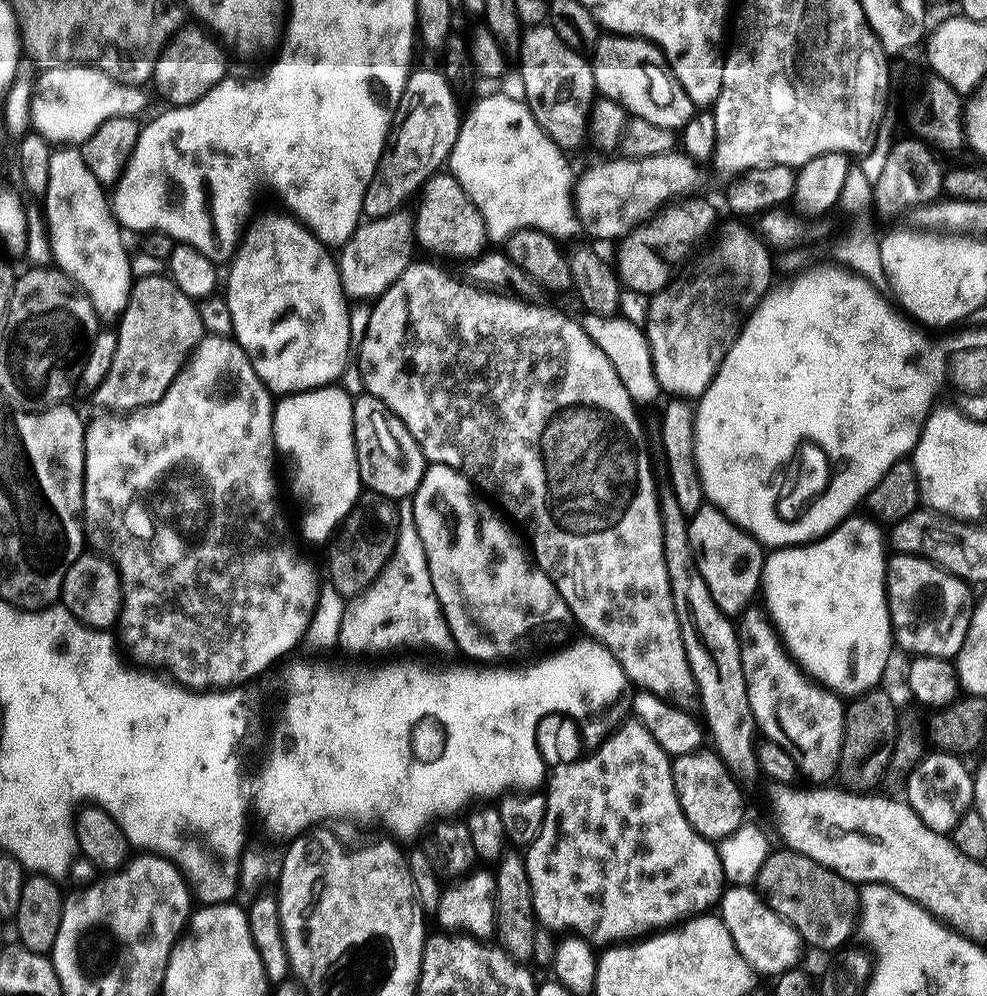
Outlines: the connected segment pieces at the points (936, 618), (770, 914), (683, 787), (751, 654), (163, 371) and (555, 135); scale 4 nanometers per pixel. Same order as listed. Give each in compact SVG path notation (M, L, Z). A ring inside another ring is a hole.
M921 556L887 557L884 569L884 595L888 597L888 617L895 643L913 657L954 658L962 650L970 615L969 585L959 576L939 568Z
M729 887L720 897L718 915L732 931L734 942L748 965L757 973L765 972L769 978L775 978L786 969L797 967L801 963L802 938L796 933L795 926L787 924L770 905L764 903L760 893L751 887Z
M697 750L672 760L673 784L692 829L706 839L719 842L745 823L744 796L736 785L737 777L715 751Z
M749 606L747 610L739 617L738 620L738 639L740 642L740 663L745 670L745 682L746 690L748 691L748 698L750 704L750 710L753 712L753 718L755 720L755 727L763 734L767 739L774 741L778 746L782 748L793 759L796 763L796 771L801 777L803 775L808 780L813 780L811 783L816 786L823 785L825 782L837 775L838 769L840 767L840 751L842 750L842 734L844 733L844 709L846 707L845 701L841 697L837 696L836 693L828 691L827 688L813 682L805 673L801 672L797 668L795 661L792 660L790 656L786 653L784 646L778 639L778 634L776 630L772 627L765 613L761 611L759 607Z
M167 275L144 276L141 280L139 277L132 285L126 310L118 318L120 328L116 332L116 349L110 374L106 374L102 386L98 386L94 400L108 407L105 408L108 410L135 410L160 400L205 331L204 324L200 321L200 312L192 304L195 304L193 297L186 295Z
M541 22L537 28L532 28L523 33L520 38L520 80L524 83L523 99L528 109L532 111L532 117L538 122L538 126L553 142L562 149L571 150L586 140L586 127L588 114L592 109L594 97L597 95L596 79L592 73L592 65L581 53L570 50L558 34L547 23Z

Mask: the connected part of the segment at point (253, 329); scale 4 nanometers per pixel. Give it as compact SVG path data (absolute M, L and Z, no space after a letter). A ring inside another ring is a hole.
M291 214L283 215L264 216L261 220L253 219L251 221L250 227L243 233L242 241L236 249L235 256L230 261L232 269L228 272L228 312L232 315L233 328L231 331L234 333L236 343L242 346L242 350L250 358L252 369L258 374L258 378L264 383L265 388L273 394L310 392L314 388L322 388L339 381L336 379L343 374L344 367L348 364L348 343L353 343L354 340L350 304L345 297L344 287L340 284L340 269L333 253L331 256L328 253L331 251L321 244L319 238L314 233L309 232L295 216Z

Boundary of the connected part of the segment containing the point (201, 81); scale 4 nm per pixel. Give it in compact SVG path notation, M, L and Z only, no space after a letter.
M182 26L173 34L172 39L160 51L160 57L156 59L156 65L152 71L151 83L156 84L161 98L169 100L167 103L172 106L194 103L226 76L225 49L203 27L195 27Z

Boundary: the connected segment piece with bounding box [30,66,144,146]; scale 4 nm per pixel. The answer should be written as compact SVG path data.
M78 66L78 94L70 100L42 100L30 104L30 124L45 140L56 146L79 146L84 143L102 122L111 116L135 117L144 108L144 96L139 87L120 84L105 72L92 66Z

